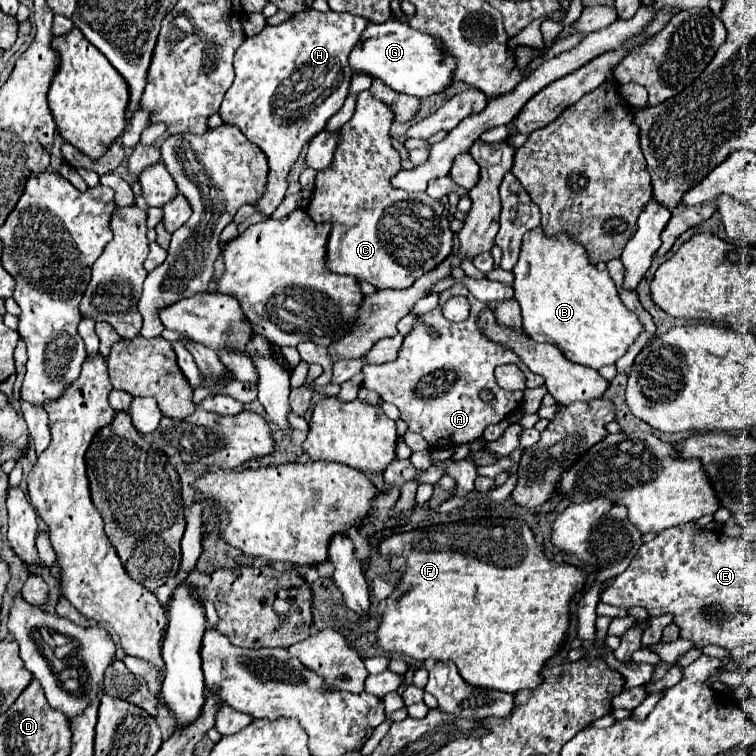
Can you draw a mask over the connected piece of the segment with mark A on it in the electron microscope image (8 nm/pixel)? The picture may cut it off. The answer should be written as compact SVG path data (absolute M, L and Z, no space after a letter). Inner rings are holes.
M464 285L452 287L452 297L464 295L470 301L470 317L462 323L452 323L444 319L440 307L420 315L420 325L416 325L406 337L396 361L384 365L366 365L364 373L364 387L376 391L384 401L394 403L400 409L402 421L408 425L410 431L420 433L430 447L456 447L462 443L470 443L482 437L484 429L492 423L500 423L512 411L520 409L522 405L522 391L504 391L498 387L494 369L504 363L514 363L526 375L526 387L540 387L544 385L542 377L532 373L522 359L510 349L500 343L488 339L482 329L478 329L478 313L482 309L492 309L498 325L512 327L522 331L521 310L515 299L508 301L478 301ZM488 389L494 399L482 401L480 393Z

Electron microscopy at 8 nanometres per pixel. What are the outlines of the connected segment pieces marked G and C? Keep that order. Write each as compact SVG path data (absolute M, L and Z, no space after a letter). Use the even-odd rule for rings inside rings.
M390 19L380 25L370 23L360 43L350 53L350 65L356 73L366 73L374 79L378 77L394 91L418 99L448 89L452 85L452 75L456 69L456 63L448 61L448 55L440 47L440 41L436 37L416 31L406 21L398 21L398 19Z
M362 91L358 95L358 101L356 101L356 111L354 111L354 117L342 127L342 135L340 135L340 143L338 143L338 149L336 149L336 155L334 155L334 161L330 165L330 169L324 169L317 173L314 185L314 195L312 195L312 201L310 205L306 207L308 215L314 219L314 221L330 221L334 223L336 227L332 229L330 233L330 239L328 239L328 267L334 271L334 273L342 273L342 275L354 275L362 281L368 281L372 283L376 289L408 289L418 277L422 277L424 273L432 271L434 267L438 267L450 253L452 253L452 231L450 231L450 223L444 215L444 205L432 197L428 197L426 193L406 193L406 191L400 191L400 189L394 189L390 185L390 177L394 173L400 171L400 153L392 147L392 141L390 141L390 123L392 123L392 111L388 105L384 105L382 101L374 99L368 91ZM318 196L322 201L326 201L330 207L318 207ZM396 255L402 255L404 257L404 265L398 261Z

